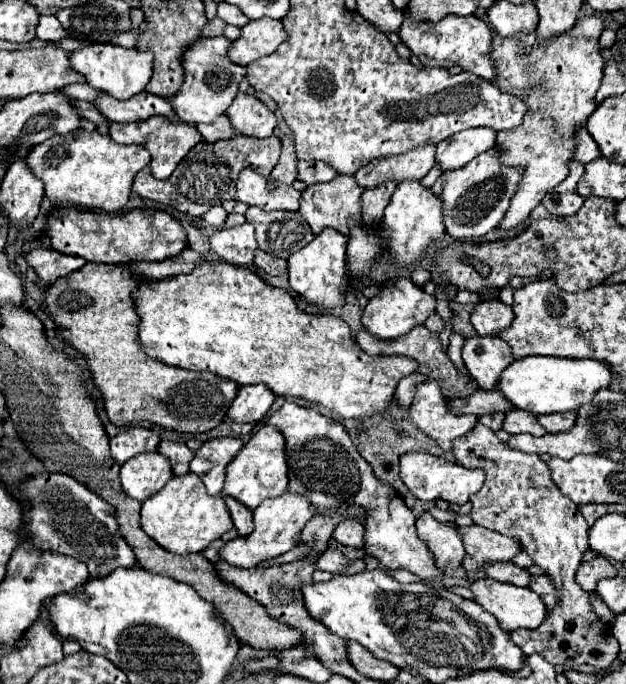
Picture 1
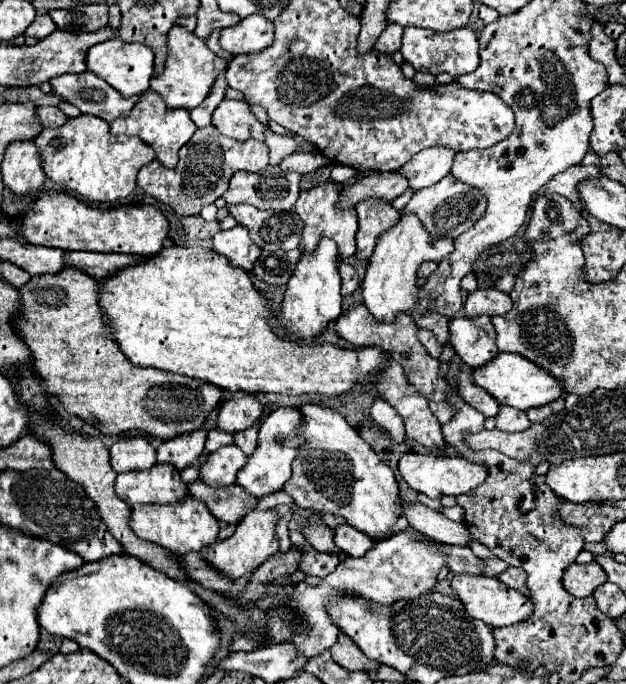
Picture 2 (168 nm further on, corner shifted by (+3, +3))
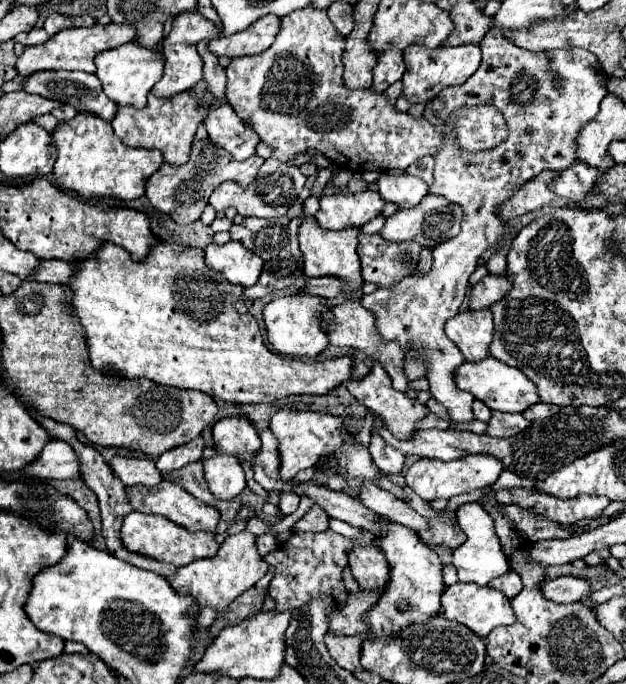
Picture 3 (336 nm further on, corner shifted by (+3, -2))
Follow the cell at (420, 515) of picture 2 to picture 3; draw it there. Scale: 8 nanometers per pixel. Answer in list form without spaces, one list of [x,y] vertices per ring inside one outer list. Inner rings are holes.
[[[364,482],[364,486],[360,486],[358,500],[366,508],[370,508],[372,512],[376,512],[376,514],[380,514],[392,522],[404,524],[416,532],[420,532],[422,528],[428,526],[424,516],[420,516],[416,510],[412,510],[402,500],[398,500],[394,494],[378,488],[374,482]]]

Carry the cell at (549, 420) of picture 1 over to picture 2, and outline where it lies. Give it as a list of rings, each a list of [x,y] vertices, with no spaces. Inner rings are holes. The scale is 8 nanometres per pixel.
[[[558,399],[558,401],[554,401],[554,403],[544,405],[544,407],[528,409],[526,415],[528,415],[528,419],[530,419],[532,423],[542,423],[542,421],[546,421],[550,415],[554,415],[554,413],[558,413],[558,411],[562,411],[562,409],[564,409],[564,407],[562,407],[562,399]]]

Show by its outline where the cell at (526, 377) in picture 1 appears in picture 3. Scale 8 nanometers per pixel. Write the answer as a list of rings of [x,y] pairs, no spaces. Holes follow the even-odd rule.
[[[488,356],[480,362],[464,362],[454,370],[454,380],[460,390],[470,392],[476,400],[484,402],[490,410],[500,410],[500,412],[524,412],[528,406],[536,404],[540,398],[536,394],[536,386],[520,374],[520,370]]]

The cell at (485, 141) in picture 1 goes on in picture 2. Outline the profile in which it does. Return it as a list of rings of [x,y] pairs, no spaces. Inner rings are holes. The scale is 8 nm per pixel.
[[[428,147],[412,157],[412,161],[408,161],[404,167],[400,167],[400,173],[404,173],[410,179],[410,187],[418,191],[446,177],[452,169],[454,157],[456,151],[450,147]]]

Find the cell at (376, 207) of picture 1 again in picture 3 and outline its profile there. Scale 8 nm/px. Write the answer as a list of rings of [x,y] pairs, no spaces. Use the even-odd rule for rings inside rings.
[[[360,234],[358,236],[358,256],[362,262],[362,276],[366,282],[374,282],[378,288],[388,288],[398,284],[402,278],[416,272],[418,256],[422,246],[416,242],[388,242],[380,238],[380,234]]]

